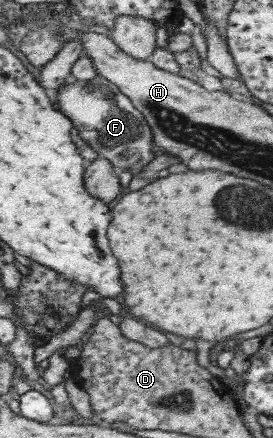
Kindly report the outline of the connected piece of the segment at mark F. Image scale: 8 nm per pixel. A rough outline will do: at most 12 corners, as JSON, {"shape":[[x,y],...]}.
{"shape":[[106,77],[72,79],[58,110],[118,172],[154,160],[145,114]]}

